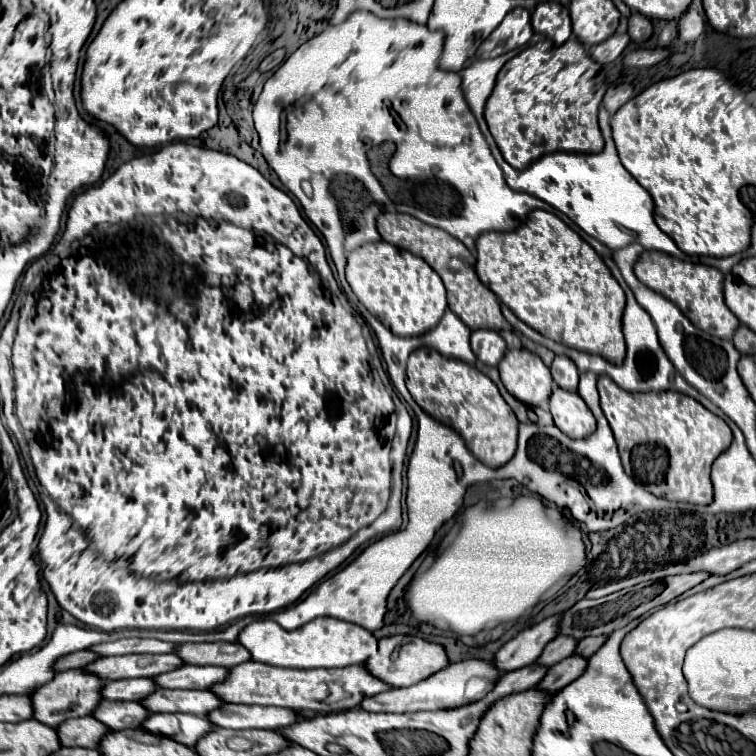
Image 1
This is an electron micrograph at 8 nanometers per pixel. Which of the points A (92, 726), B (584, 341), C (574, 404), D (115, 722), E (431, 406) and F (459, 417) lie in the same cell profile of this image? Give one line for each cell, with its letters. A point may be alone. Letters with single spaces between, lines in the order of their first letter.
A
B
C
D
E F

